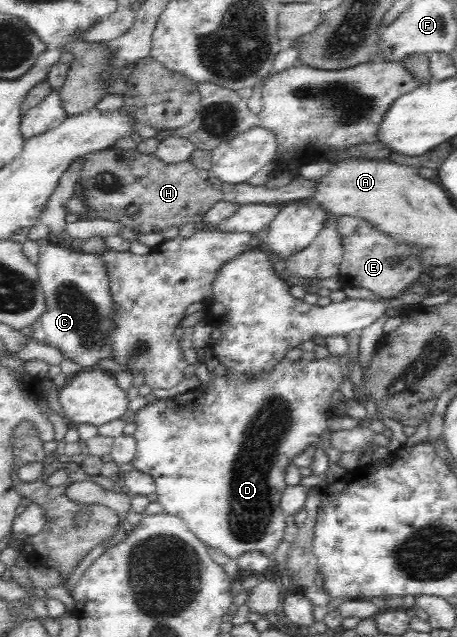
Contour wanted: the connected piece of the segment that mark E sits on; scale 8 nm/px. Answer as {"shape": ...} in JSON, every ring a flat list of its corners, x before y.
{"shape":[[342,216,336,218,342,236,342,261,338,280,343,288,359,287,379,294,382,300,391,300,405,293,419,278,425,266,417,259,415,249,399,244,390,236,375,229,371,223,359,217]]}

